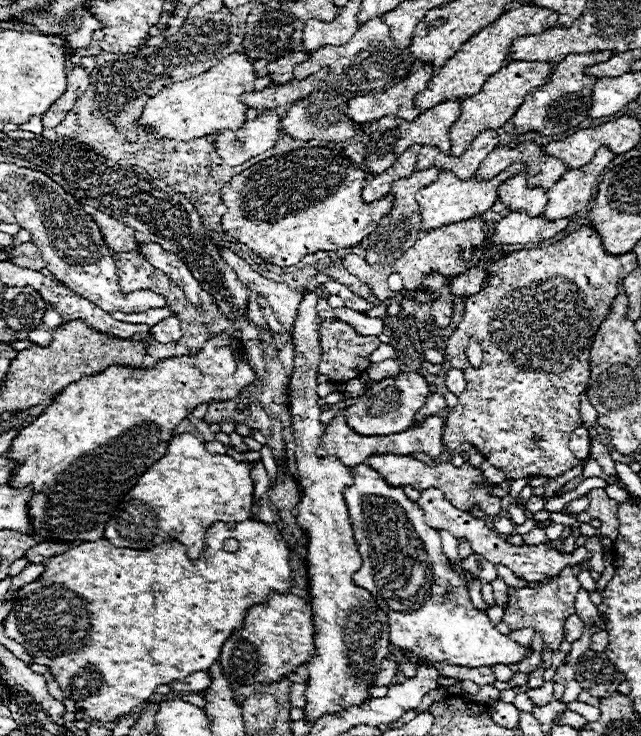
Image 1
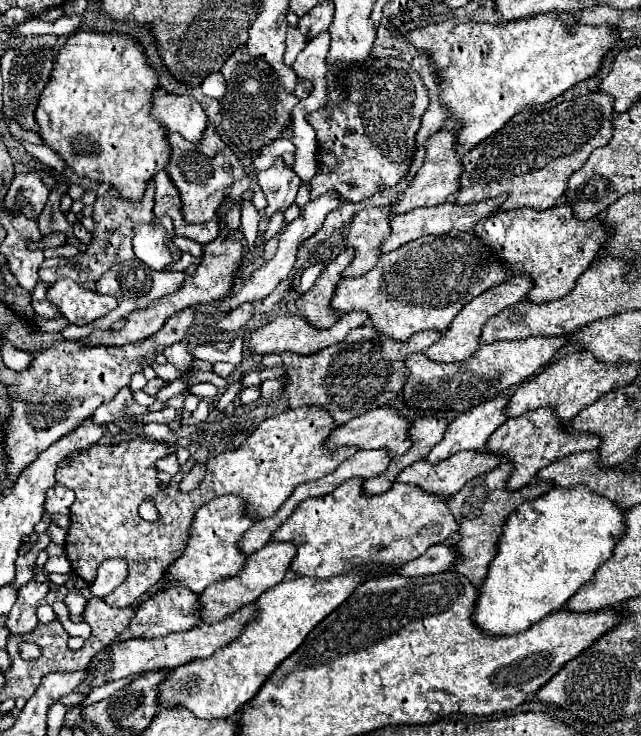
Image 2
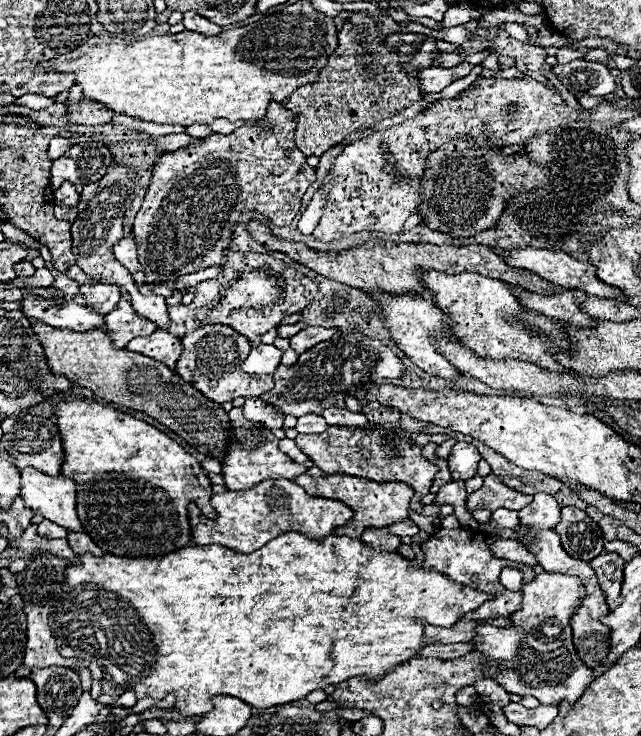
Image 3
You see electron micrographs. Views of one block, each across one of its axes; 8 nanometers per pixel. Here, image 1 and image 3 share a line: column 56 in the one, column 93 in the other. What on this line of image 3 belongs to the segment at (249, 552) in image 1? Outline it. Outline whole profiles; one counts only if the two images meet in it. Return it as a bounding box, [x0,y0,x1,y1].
[50,532,492,716]

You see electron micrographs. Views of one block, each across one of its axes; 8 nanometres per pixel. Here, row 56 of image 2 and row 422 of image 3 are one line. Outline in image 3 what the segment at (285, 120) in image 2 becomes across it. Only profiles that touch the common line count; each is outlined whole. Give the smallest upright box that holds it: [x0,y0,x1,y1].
[222,408,306,490]

